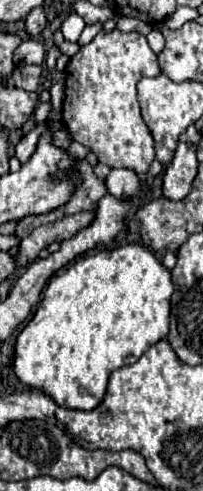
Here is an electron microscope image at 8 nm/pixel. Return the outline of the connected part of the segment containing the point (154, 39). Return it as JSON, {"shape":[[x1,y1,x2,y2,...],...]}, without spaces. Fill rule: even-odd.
{"shape":[[153,27,153,29,149,31,147,41,149,41,149,47,151,47,157,55,165,49,165,37,163,37,163,33,161,33,157,27]]}

